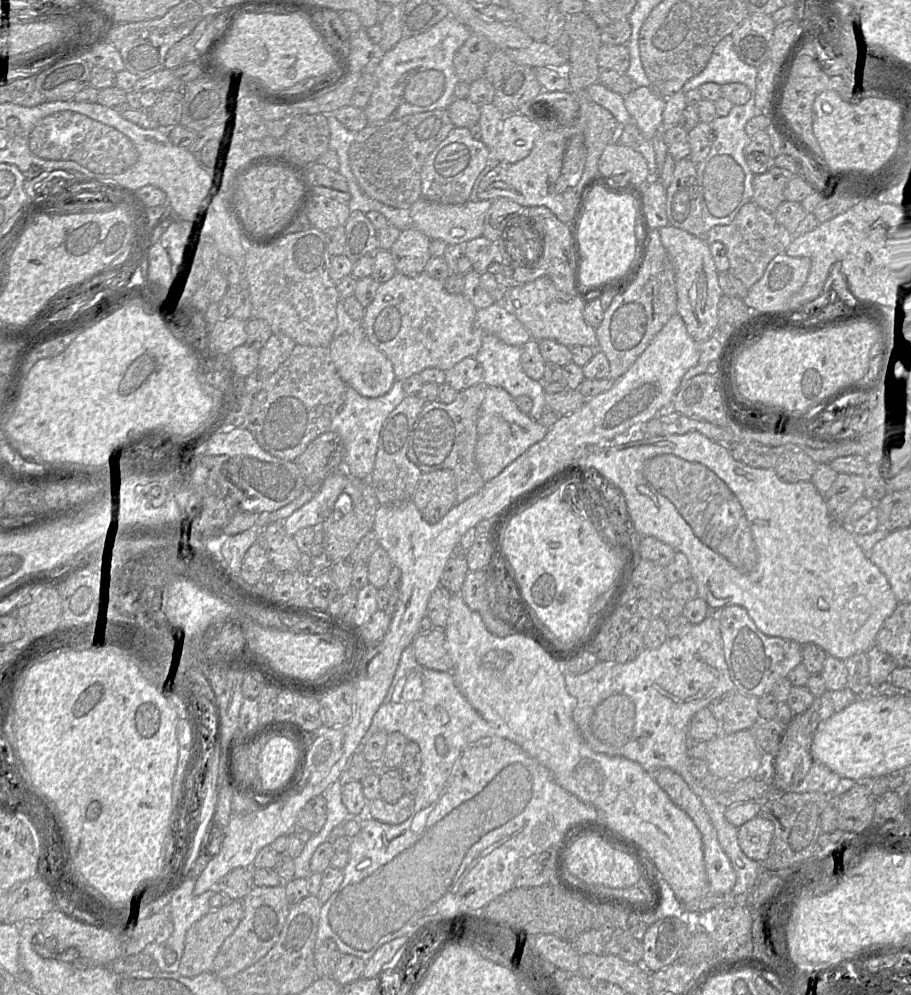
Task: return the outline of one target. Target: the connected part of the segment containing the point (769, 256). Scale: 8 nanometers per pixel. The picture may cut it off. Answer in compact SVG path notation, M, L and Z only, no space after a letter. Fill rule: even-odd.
M752 200L739 210L729 225L718 225L710 229L704 239L710 244L721 242L726 248L729 272L750 289L763 275L770 261L785 253L793 234L779 224L771 212L758 206Z

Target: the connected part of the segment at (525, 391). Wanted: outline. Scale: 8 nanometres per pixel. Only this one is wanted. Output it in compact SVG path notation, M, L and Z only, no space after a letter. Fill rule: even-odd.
M485 335L474 359L477 360L483 368L482 382L486 386L503 388L514 399L520 396L530 397L533 401L533 407L529 416L538 422L542 417L543 411L547 407L543 382L531 379L524 372L521 365L521 355L521 347L505 344L496 336Z

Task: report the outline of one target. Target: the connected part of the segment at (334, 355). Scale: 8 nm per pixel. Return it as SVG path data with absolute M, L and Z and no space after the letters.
M361 327L353 332L333 338L329 345L330 355L342 381L358 394L377 398L386 394L395 382L395 374L390 360L366 337Z

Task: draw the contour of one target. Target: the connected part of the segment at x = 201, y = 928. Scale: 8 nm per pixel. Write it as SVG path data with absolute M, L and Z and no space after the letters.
M233 900L230 904L219 909L211 909L206 915L192 924L186 933L184 951L177 972L184 977L190 978L211 971L219 948L225 939L234 932L243 916L242 900Z

